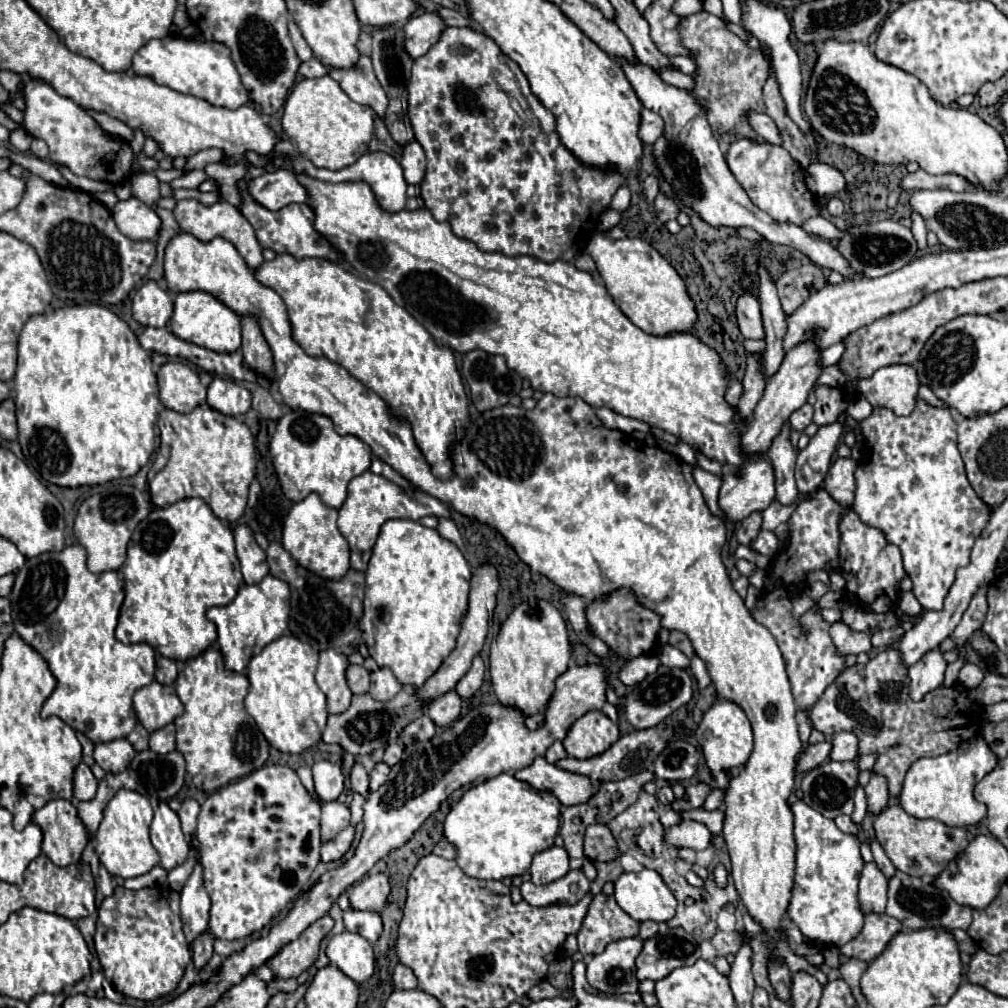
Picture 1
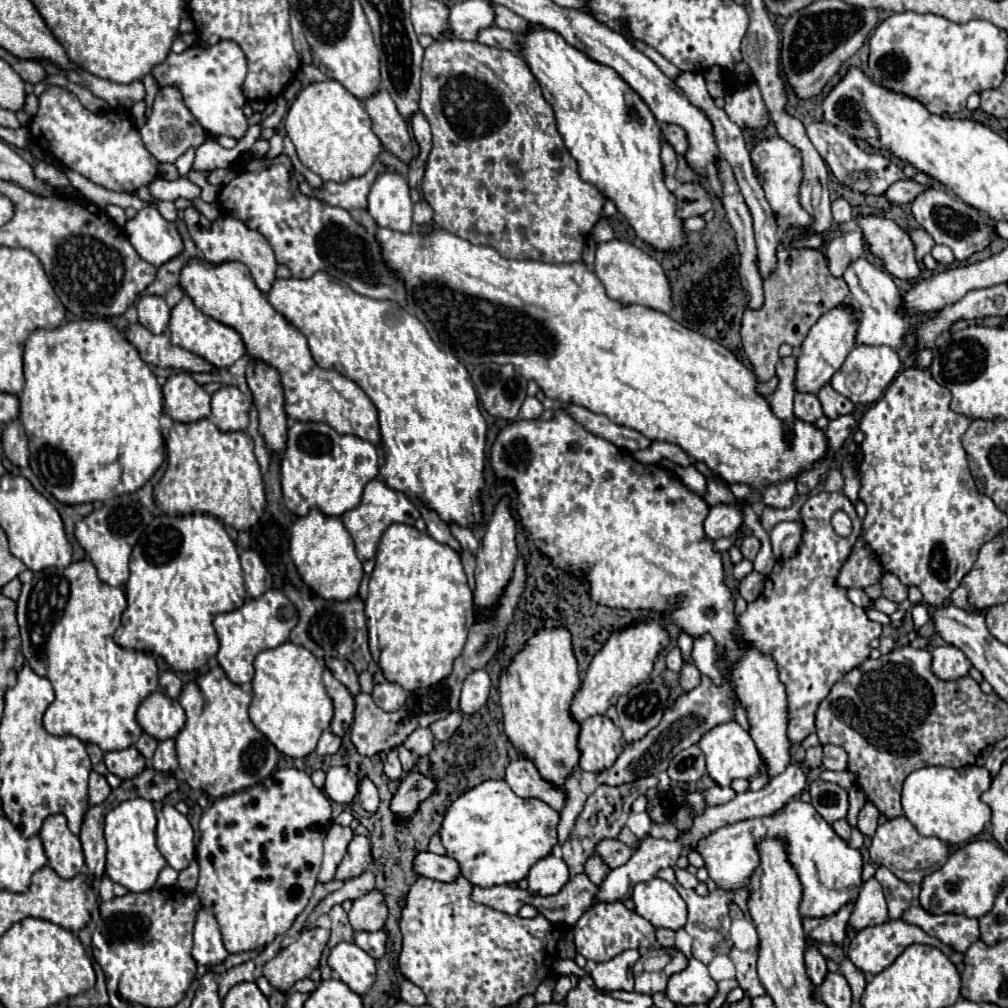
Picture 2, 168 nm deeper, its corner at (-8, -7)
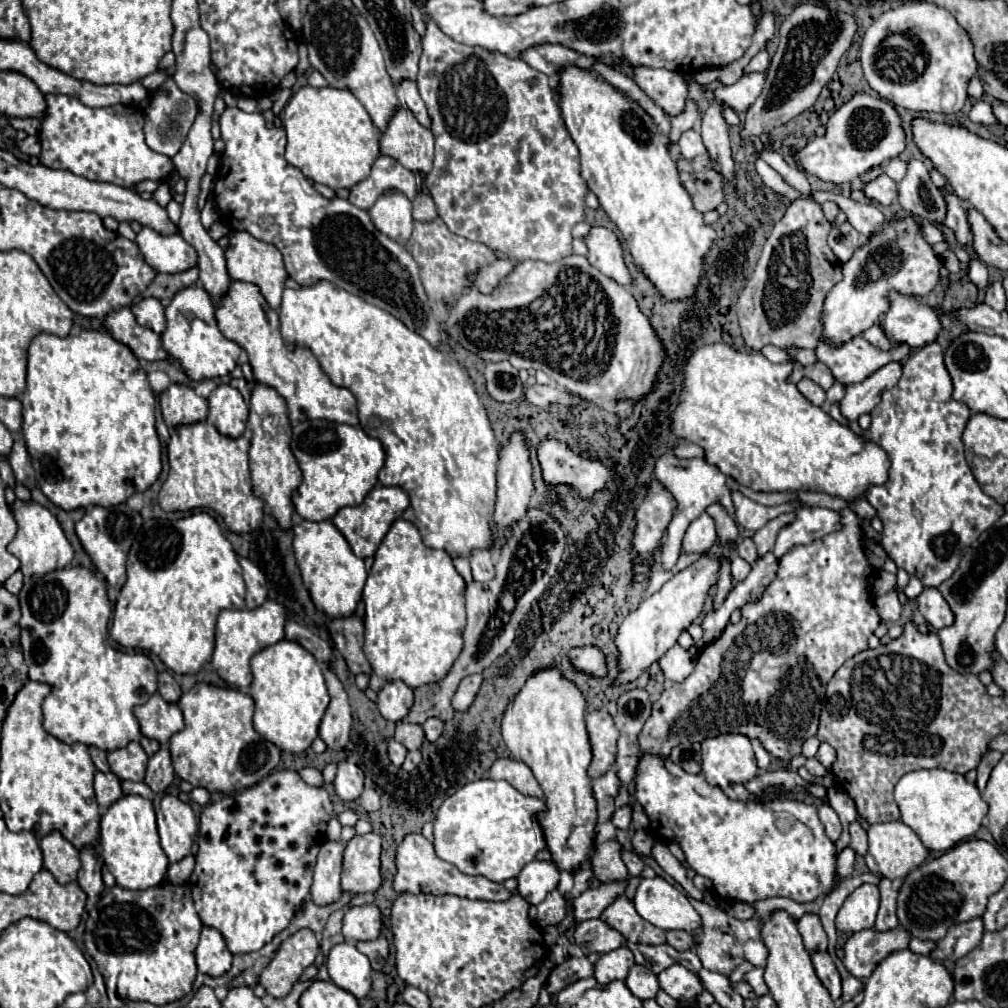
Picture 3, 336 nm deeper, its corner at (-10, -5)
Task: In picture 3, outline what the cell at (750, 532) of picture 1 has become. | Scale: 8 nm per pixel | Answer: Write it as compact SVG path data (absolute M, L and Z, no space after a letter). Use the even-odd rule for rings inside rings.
M742 539L740 543L738 543L738 555L744 559L744 561L748 561L748 563L754 563L756 561L756 545L754 545L754 541L752 539Z

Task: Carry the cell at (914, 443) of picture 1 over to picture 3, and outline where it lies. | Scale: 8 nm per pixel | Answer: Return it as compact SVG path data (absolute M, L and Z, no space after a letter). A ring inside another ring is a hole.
M938 343L912 351L902 365L900 381L896 387L882 393L882 401L870 411L870 417L870 441L882 447L890 459L888 481L884 485L870 485L864 495L884 525L880 543L898 569L918 577L926 587L938 587L944 579L952 577L964 551L980 537L980 533L1006 513L1000 503L982 493L966 463L962 431L970 419L970 409L952 399L952 381L944 367L944 351Z

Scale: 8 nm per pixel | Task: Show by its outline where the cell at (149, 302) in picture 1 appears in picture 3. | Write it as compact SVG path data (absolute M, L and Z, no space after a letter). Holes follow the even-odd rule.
M146 297L140 303L136 303L132 307L132 313L136 315L136 321L144 327L150 327L156 333L162 333L166 327L166 315L164 315L164 307L158 299Z

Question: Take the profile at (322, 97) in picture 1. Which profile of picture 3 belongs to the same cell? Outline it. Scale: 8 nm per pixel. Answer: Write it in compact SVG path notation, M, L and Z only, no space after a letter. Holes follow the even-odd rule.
M304 85L284 109L284 127L288 135L286 161L298 167L308 179L324 183L330 189L348 189L366 179L380 155L380 131L348 89Z

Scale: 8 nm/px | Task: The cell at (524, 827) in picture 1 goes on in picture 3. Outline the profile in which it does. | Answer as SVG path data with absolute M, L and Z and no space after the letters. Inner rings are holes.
M480 779L464 785L452 797L448 797L434 819L434 847L440 859L456 865L466 875L482 875L494 883L504 883L516 877L526 863L530 863L538 851L546 849L544 831L538 823L538 813L546 811L546 803L536 797L526 797L506 781Z

